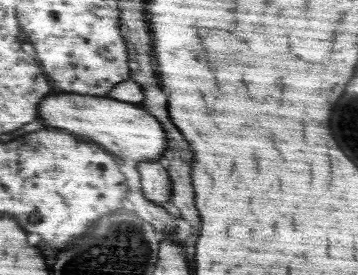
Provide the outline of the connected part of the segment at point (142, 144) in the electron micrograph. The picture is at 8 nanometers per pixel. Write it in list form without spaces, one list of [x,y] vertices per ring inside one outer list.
[[[60,94],[48,96],[38,106],[38,118],[52,128],[62,128],[74,134],[88,136],[90,140],[102,144],[108,152],[126,156],[136,162],[158,160],[166,150],[166,134],[162,124],[148,112],[136,108],[128,102],[118,102],[110,98],[84,98],[80,94]]]

